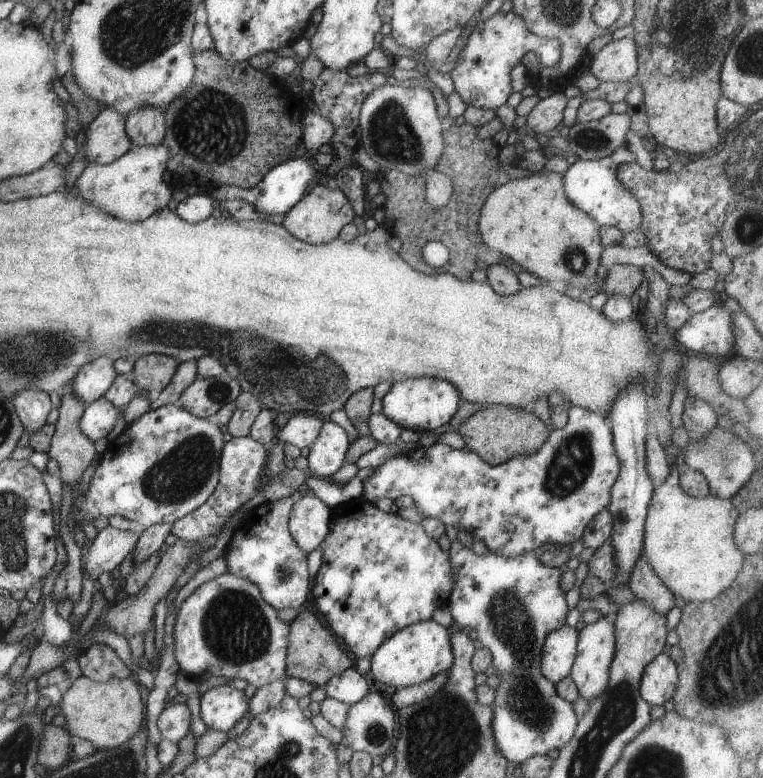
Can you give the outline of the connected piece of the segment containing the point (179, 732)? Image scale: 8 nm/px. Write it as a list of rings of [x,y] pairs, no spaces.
[[[172,703],[164,706],[161,714],[157,717],[156,725],[162,738],[169,742],[177,743],[189,733],[190,710],[184,703]]]

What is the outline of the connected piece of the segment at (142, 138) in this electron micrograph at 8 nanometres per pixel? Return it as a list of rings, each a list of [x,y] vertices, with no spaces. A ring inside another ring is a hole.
[[[144,106],[124,116],[124,127],[132,146],[159,145],[164,135],[164,111]]]

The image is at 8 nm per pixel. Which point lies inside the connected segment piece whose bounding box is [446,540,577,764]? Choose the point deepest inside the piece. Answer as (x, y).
(512, 603)

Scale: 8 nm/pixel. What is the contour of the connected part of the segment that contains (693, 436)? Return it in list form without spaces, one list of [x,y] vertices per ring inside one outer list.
[[[687,396],[681,420],[689,440],[695,443],[701,441],[717,425],[717,416],[706,402]]]

